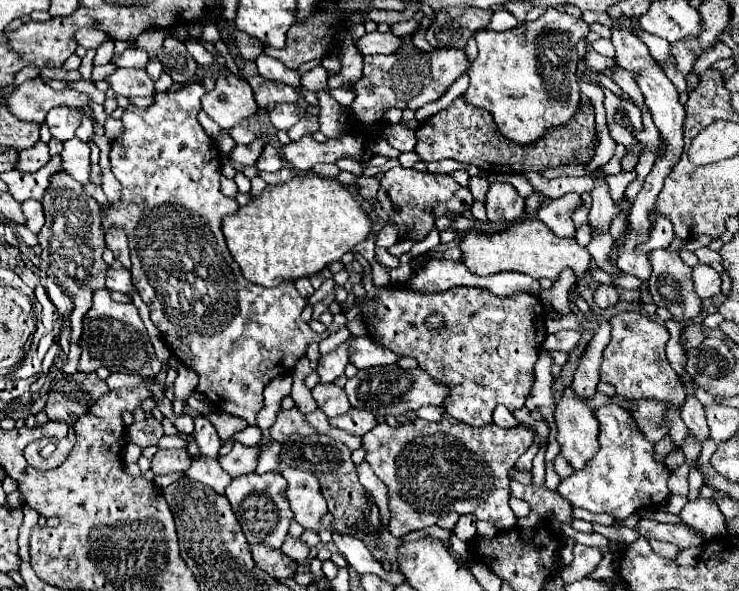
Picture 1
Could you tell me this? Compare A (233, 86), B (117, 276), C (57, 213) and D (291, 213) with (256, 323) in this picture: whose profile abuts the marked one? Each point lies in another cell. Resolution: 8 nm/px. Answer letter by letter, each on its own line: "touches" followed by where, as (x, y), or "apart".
A: touches (200, 101)
B: touches (131, 278)
C: touches (102, 219)
D: touches (238, 263)

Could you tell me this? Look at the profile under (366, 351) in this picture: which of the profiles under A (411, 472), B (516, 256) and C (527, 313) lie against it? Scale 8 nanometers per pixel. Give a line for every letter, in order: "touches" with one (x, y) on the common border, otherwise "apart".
A: apart
B: apart
C: touches (384, 345)

